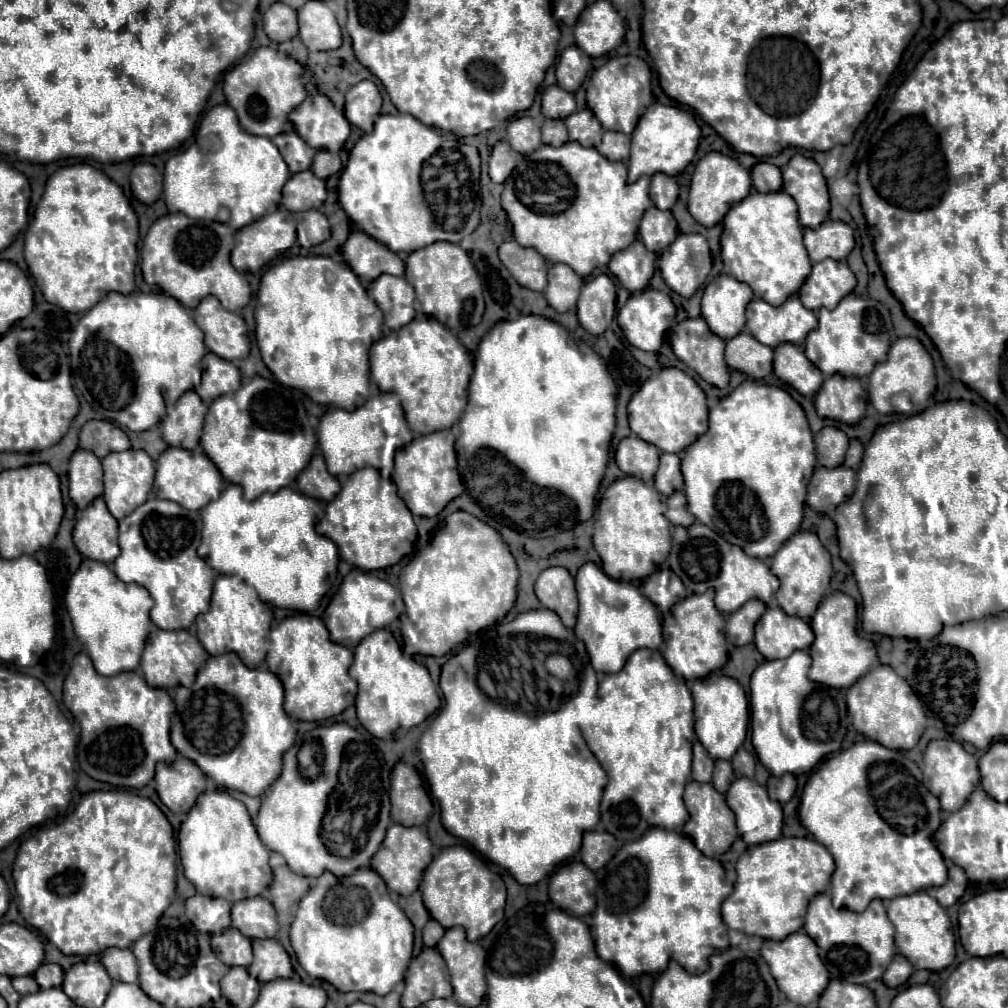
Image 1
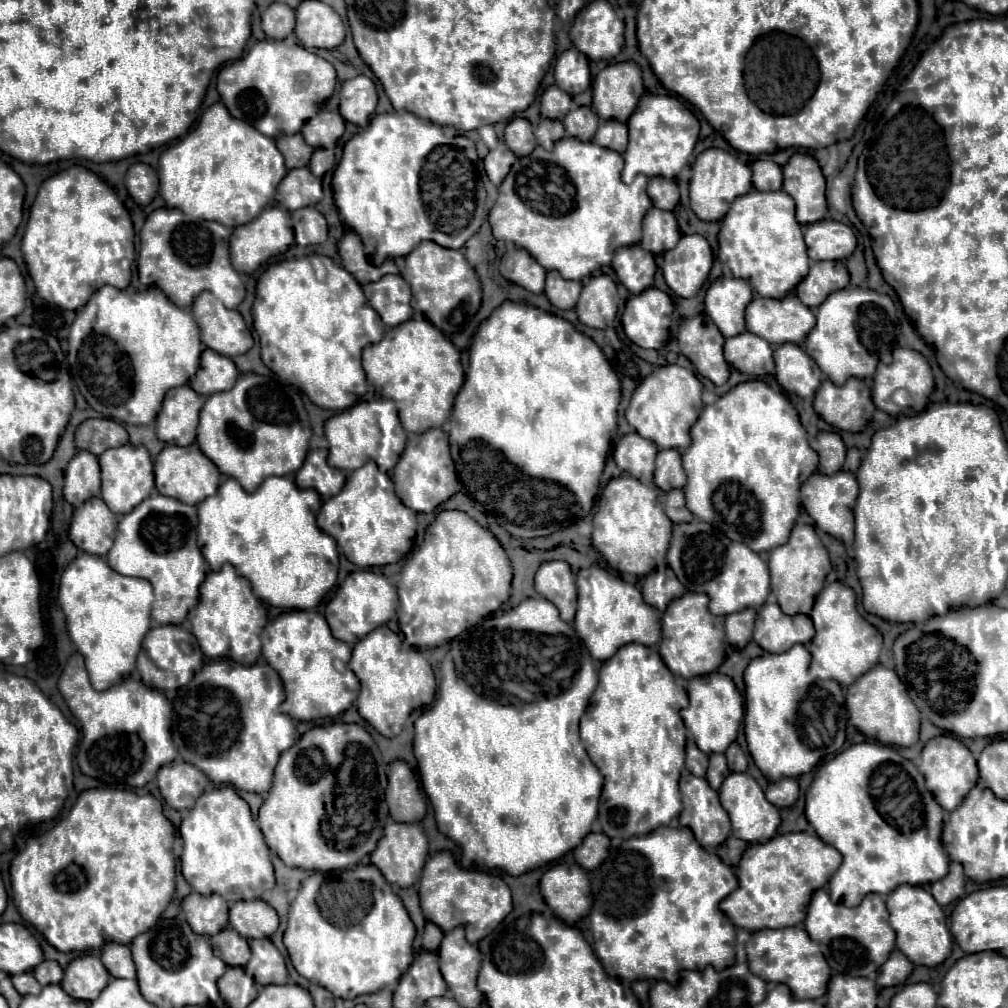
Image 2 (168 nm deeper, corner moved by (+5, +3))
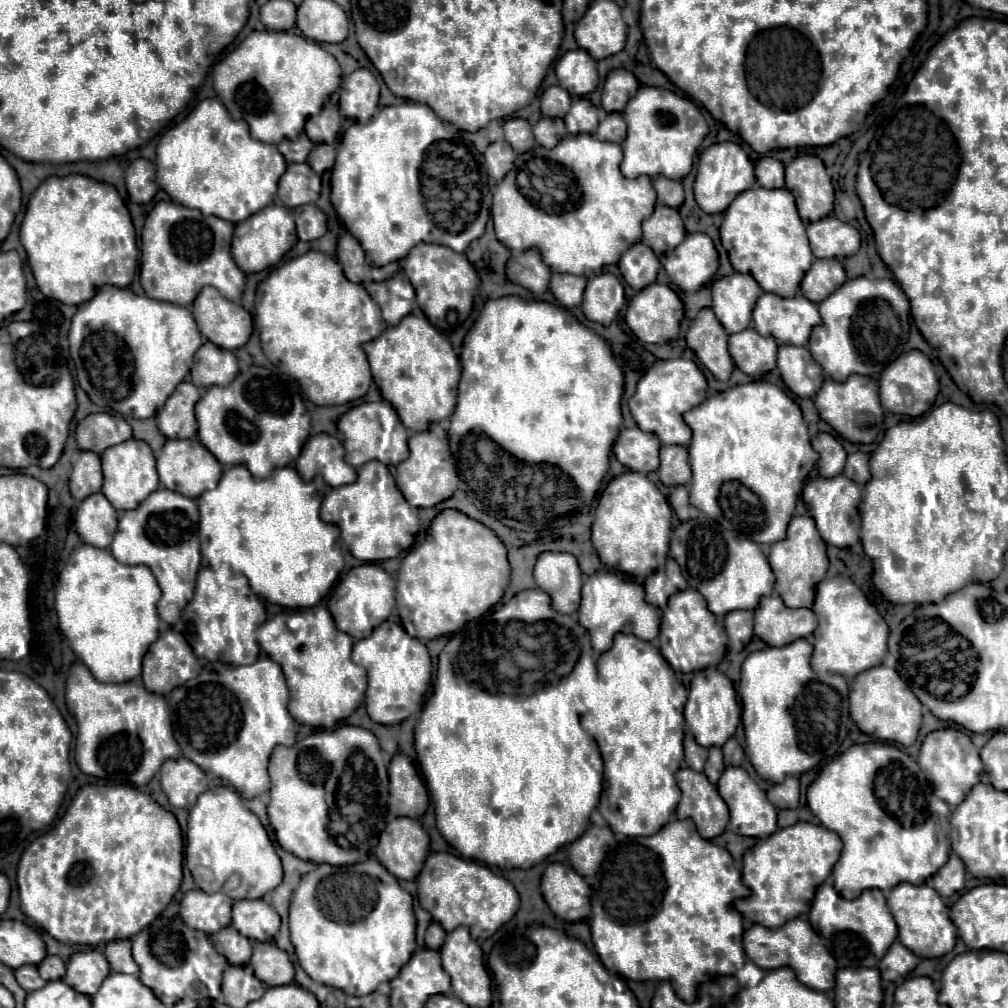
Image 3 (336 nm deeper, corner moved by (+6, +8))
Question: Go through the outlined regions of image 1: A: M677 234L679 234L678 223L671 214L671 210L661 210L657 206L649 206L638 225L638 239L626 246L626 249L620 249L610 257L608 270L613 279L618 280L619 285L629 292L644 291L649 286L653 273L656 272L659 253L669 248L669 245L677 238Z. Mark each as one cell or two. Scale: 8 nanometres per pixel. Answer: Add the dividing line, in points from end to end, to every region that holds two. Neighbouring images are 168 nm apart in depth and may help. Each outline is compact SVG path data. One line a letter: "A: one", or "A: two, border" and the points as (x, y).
A: two, border (638, 239), (646, 248), (657, 255)

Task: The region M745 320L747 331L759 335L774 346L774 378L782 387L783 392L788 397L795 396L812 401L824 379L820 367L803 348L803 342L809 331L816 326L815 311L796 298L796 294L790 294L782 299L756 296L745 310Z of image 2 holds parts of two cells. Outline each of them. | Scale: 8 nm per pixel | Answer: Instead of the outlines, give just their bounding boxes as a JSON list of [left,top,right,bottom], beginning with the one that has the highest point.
[[745,294,817,346],[774,343,824,401]]

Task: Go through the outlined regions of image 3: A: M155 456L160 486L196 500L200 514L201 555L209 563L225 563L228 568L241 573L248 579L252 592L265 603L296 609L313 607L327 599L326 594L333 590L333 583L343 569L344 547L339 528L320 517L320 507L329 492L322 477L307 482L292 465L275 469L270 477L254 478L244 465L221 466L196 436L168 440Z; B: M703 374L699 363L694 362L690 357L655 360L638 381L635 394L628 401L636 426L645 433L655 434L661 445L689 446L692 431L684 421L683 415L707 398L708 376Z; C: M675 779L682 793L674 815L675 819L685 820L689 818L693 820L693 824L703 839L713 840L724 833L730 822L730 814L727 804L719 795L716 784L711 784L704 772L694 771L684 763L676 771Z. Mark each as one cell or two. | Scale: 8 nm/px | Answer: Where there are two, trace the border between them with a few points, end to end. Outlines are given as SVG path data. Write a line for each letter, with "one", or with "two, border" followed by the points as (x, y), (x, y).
A: two, border (225, 467), (217, 484), (213, 488), (204, 491), (196, 500)
B: one
C: one

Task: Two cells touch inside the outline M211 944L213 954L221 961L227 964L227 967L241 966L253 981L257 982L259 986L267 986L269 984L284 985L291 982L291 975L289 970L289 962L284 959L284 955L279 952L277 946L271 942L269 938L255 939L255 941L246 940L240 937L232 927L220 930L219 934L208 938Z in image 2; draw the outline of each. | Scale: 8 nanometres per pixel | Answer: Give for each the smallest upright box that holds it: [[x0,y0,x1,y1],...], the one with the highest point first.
[[208,927,251,967],[243,938,291,986]]

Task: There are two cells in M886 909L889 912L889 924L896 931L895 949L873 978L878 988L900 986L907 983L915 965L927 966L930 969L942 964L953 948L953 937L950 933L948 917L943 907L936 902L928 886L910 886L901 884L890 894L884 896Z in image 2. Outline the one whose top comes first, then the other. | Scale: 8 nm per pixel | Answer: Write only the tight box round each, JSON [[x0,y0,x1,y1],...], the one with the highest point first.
[[884,884,954,969],[873,948,915,988]]

